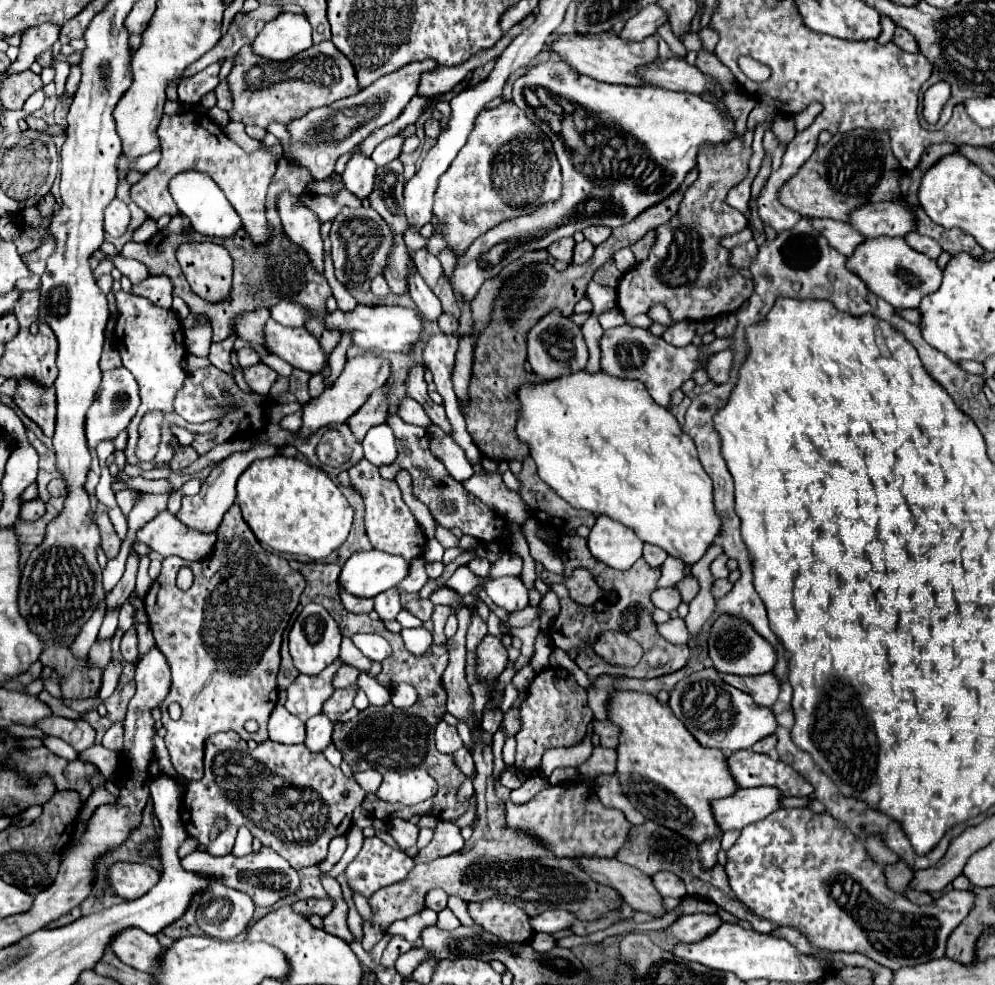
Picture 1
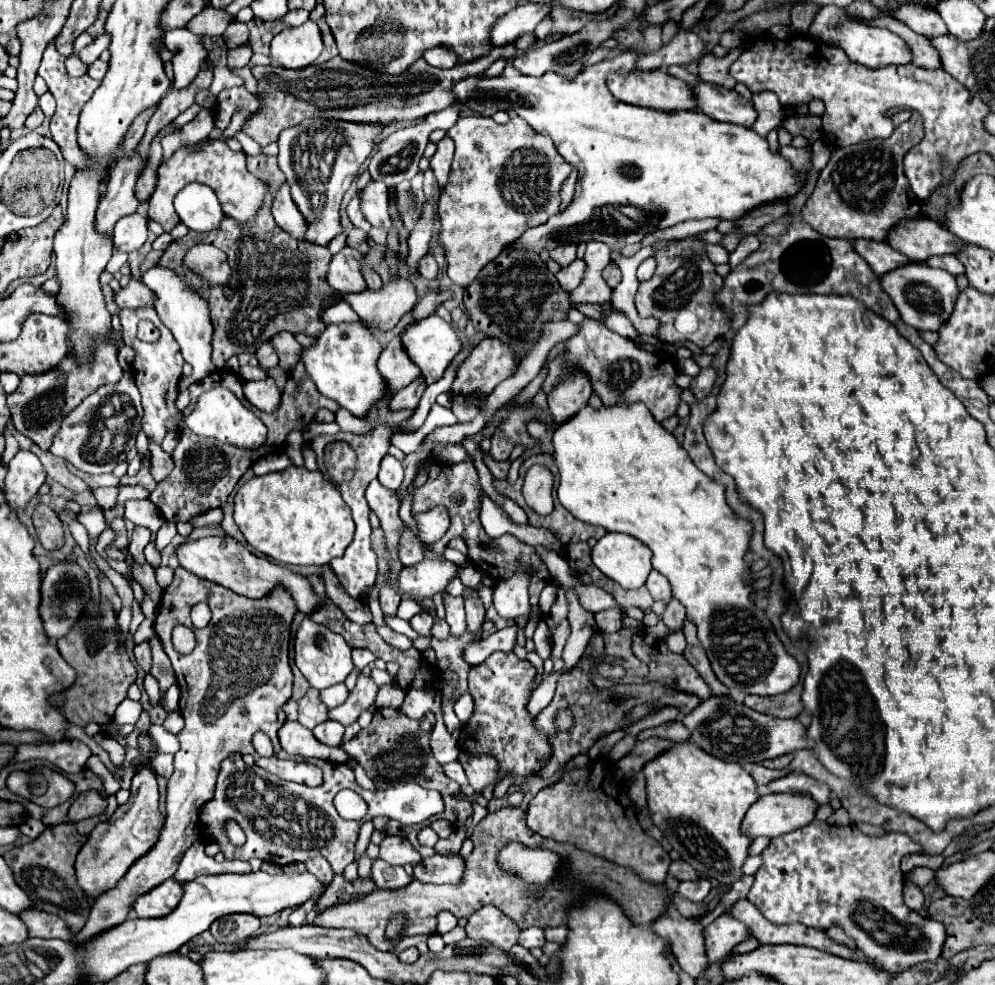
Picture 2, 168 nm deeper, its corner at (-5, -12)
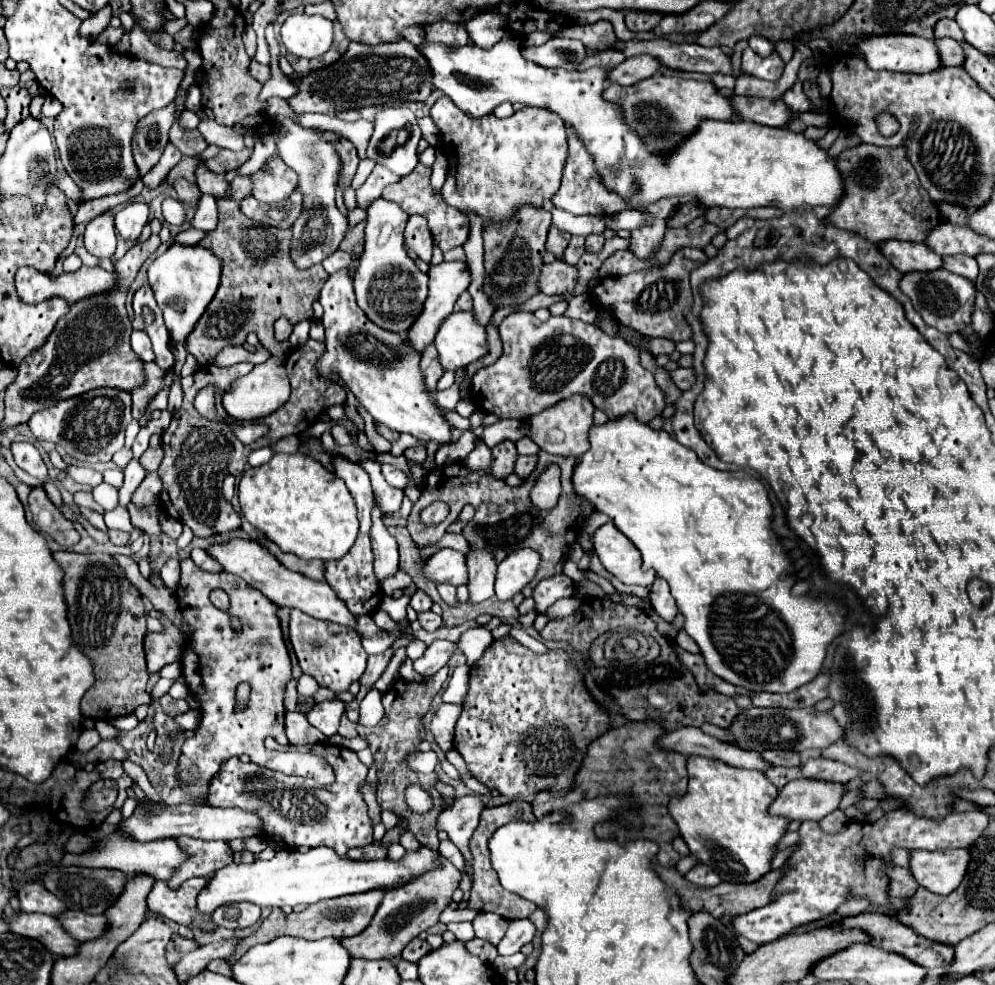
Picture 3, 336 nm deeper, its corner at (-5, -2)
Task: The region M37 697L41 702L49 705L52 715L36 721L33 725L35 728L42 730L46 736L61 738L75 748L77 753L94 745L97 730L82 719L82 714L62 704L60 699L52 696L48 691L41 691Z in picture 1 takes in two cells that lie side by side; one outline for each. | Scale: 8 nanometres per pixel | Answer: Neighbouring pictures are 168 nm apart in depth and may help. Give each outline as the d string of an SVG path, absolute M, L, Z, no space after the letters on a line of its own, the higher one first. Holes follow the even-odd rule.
M41 691L37 696L41 702L46 703L51 708L52 715L60 716L61 718L70 718L70 720L82 719L82 714L72 710L61 703L60 699L49 694L48 691Z
M47 715L43 719L36 721L35 728L43 731L46 736L61 738L77 753L91 748L95 742L96 729L85 719L70 720L60 716Z

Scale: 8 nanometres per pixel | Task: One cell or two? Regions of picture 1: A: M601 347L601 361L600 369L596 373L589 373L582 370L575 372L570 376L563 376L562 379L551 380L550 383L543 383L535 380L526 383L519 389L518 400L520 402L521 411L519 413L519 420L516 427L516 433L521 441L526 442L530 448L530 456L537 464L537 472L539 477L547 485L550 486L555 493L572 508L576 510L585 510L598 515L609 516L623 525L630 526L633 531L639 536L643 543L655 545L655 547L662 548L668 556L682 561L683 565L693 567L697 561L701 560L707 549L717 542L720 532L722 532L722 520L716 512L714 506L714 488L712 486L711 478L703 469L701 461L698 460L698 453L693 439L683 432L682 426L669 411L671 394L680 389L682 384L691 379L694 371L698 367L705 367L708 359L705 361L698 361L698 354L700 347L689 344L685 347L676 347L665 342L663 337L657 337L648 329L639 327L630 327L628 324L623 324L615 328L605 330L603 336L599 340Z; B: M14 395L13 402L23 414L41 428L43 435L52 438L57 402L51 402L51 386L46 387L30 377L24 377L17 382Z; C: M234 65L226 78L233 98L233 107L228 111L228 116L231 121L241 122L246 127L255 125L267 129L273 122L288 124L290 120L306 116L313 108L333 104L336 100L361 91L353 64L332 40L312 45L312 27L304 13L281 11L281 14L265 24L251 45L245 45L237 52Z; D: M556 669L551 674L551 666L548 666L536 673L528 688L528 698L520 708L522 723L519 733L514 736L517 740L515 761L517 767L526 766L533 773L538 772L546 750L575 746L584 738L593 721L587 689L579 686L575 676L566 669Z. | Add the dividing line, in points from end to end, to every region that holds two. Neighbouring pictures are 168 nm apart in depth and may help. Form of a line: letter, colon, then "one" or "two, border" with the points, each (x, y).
A: two, border (601, 371), (624, 379), (636, 379), (660, 406), (668, 408)
B: one
C: two, border (311, 44), (307, 49), (287, 59), (271, 59), (259, 55), (252, 51), (251, 45)
D: one

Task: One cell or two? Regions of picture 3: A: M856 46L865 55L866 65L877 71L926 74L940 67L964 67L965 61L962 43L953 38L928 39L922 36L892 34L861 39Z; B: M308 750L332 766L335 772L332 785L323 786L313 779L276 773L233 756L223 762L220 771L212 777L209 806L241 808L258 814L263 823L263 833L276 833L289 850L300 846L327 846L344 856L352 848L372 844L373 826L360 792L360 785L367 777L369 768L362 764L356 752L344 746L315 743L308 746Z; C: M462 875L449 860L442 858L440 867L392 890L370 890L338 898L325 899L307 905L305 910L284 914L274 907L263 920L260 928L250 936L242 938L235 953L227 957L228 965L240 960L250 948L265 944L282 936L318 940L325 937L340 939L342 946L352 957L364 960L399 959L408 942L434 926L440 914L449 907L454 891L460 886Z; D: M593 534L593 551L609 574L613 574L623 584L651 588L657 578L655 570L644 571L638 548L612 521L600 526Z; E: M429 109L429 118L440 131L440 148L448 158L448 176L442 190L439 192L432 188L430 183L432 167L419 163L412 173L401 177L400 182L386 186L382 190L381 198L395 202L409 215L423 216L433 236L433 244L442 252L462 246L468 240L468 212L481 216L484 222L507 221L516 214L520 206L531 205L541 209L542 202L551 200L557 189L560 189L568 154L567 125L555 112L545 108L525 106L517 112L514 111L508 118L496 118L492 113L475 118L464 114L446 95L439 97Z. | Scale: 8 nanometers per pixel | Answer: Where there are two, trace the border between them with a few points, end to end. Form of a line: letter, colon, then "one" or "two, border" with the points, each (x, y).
A: two, border (936, 39), (936, 48), (939, 51), (940, 62), (943, 66)
B: one
C: two, border (385, 891), (367, 925), (358, 933), (340, 939)
D: one
E: two, border (441, 191), (441, 197), (447, 203), (467, 214)

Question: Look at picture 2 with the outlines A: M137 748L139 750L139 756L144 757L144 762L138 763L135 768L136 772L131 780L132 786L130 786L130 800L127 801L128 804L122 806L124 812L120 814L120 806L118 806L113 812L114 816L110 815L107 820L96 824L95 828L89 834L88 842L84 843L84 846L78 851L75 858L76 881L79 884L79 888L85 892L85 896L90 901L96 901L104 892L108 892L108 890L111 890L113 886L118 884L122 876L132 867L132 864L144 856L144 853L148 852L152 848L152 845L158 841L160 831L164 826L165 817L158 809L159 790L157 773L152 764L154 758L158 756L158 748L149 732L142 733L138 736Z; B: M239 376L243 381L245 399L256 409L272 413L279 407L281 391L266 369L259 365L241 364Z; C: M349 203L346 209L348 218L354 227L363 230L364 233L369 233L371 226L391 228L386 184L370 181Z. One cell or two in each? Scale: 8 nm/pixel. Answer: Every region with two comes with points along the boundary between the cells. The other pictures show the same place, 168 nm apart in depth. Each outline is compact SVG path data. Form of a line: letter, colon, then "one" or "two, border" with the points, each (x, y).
A: one
B: two, border (270, 378), (256, 380), (243, 381)
C: two, border (357, 194), (361, 214), (371, 225)

